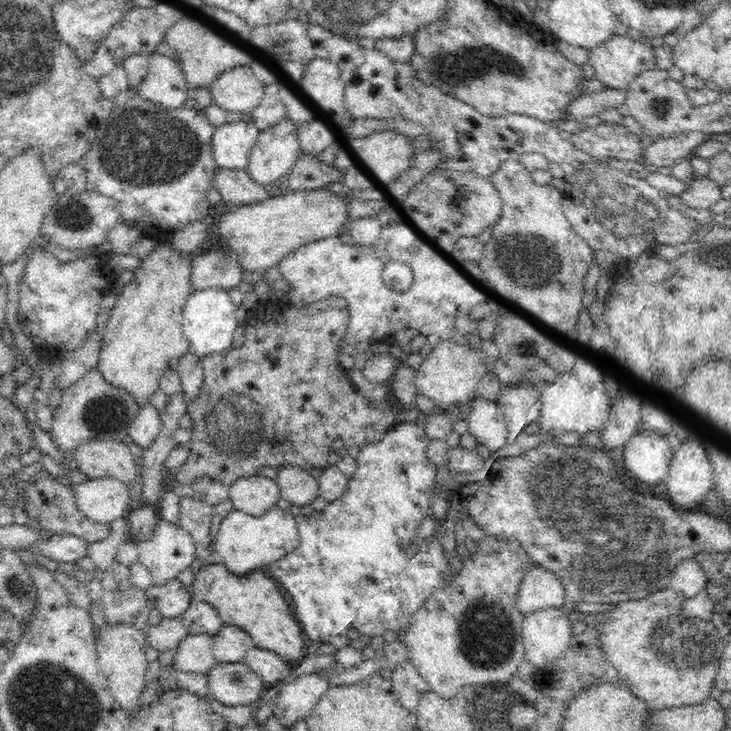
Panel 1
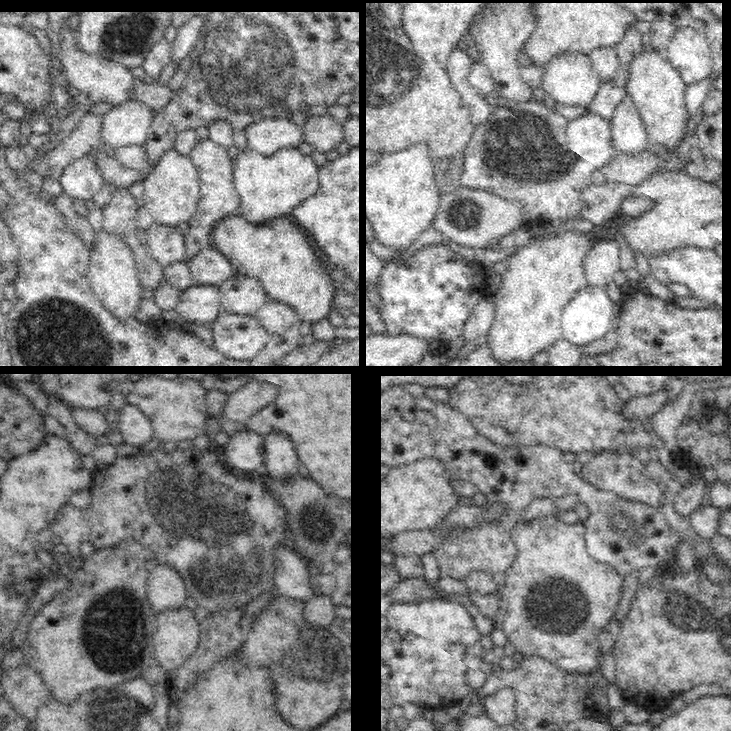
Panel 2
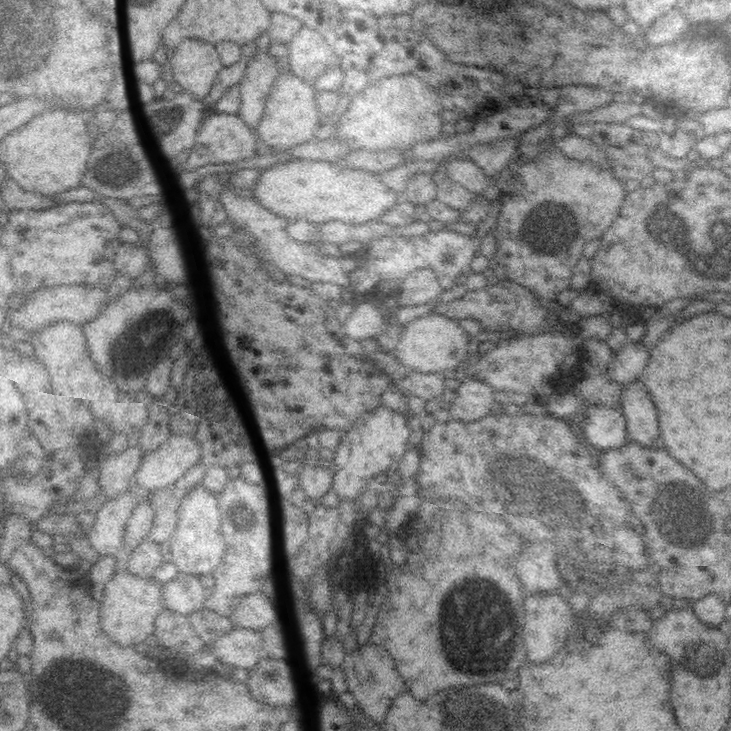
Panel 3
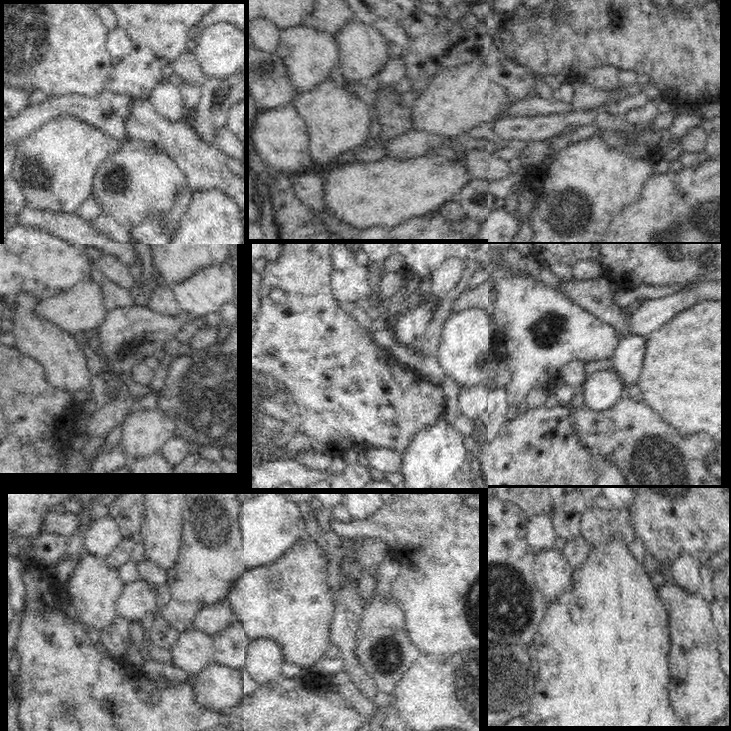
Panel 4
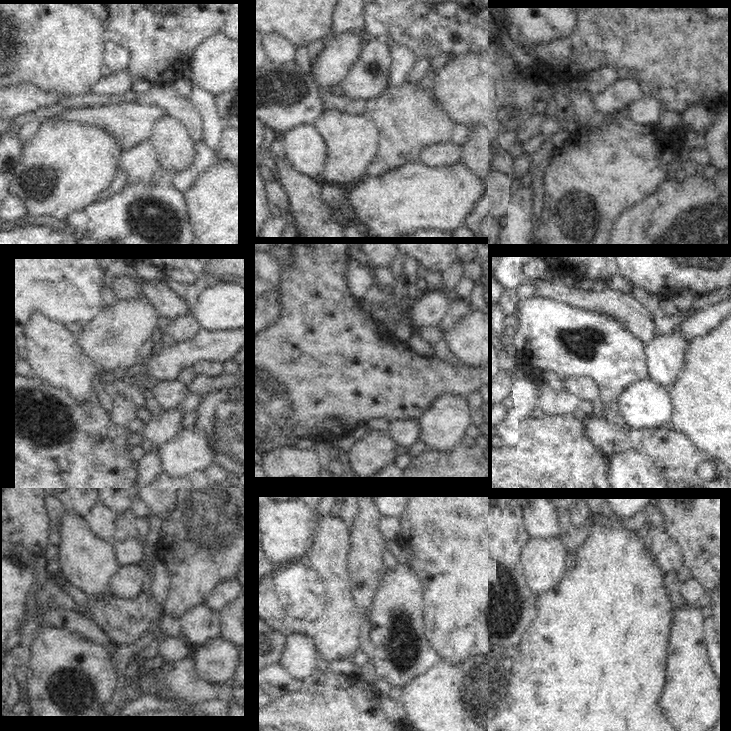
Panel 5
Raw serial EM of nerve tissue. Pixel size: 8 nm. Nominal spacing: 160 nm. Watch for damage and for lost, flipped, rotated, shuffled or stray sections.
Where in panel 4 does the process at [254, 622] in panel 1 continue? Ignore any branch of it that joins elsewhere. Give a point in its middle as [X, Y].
[296, 609]

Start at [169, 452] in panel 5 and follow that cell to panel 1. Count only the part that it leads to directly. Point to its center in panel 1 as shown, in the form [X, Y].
[103, 500]

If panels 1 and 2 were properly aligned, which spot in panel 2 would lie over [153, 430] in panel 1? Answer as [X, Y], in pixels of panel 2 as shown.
[162, 68]

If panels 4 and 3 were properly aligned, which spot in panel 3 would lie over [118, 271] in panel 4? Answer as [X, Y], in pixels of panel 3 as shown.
[139, 250]

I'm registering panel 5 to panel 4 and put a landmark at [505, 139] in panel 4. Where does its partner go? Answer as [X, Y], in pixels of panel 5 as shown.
[500, 164]

